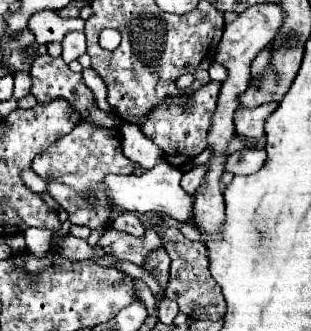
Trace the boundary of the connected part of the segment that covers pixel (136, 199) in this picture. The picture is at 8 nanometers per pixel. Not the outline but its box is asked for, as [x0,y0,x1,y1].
[103,160,193,222]

